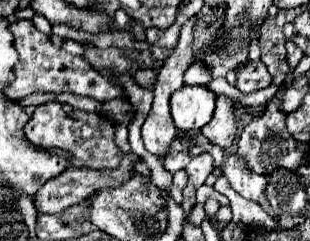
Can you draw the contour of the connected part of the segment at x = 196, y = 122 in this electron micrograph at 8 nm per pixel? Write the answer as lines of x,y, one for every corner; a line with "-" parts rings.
184,86
182,90
174,92
170,98
170,112
176,128
182,132
200,130
210,122
214,102
216,94
204,86

